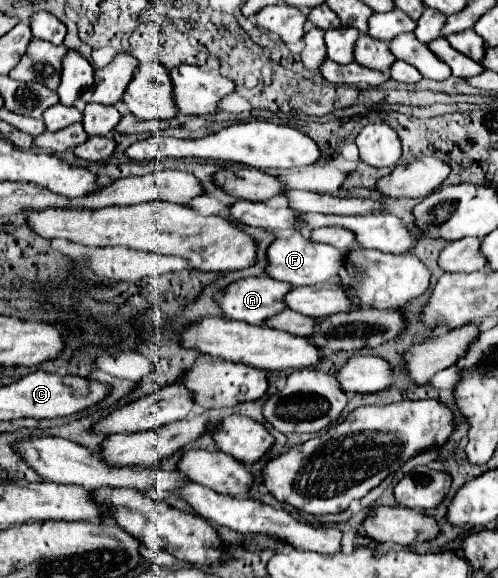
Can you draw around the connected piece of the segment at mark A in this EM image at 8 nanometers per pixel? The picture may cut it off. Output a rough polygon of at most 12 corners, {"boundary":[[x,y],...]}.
{"boundary":[[244,278],[222,290],[228,320],[264,324],[290,284]]}

